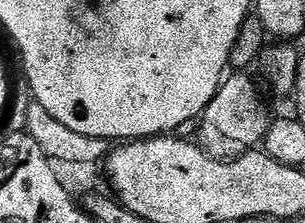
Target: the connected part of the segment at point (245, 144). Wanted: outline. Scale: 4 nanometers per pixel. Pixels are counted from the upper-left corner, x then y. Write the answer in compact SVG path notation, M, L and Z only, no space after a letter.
M244 72L232 75L223 79L223 84L202 113L198 124L201 145L218 159L234 159L261 145L270 123L270 115L253 80Z

